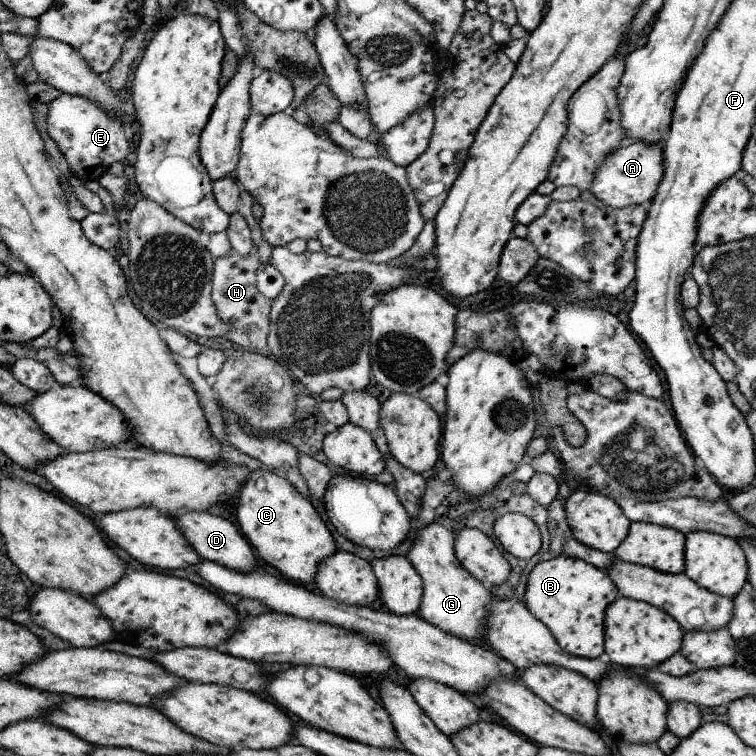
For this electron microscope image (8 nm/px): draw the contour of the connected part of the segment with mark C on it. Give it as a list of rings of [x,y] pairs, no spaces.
[[[256,469],[251,472],[251,476],[239,496],[236,524],[251,546],[259,551],[260,558],[278,570],[284,579],[304,587],[315,580],[319,565],[339,550],[332,533],[319,513],[310,500],[301,495],[299,489],[288,479],[269,470]]]

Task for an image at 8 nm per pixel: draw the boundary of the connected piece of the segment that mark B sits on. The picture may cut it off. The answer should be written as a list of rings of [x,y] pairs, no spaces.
[[[566,554],[553,559],[550,558],[547,561],[540,561],[536,564],[530,571],[525,595],[523,596],[528,610],[551,630],[551,633],[564,652],[587,659],[604,657],[604,613],[606,607],[618,597],[620,597],[619,590],[606,572],[596,568],[589,562],[572,558]]]

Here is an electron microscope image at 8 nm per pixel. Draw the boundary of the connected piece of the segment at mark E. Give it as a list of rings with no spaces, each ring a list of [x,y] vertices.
[[[62,93],[47,104],[47,131],[69,164],[71,175],[96,183],[114,162],[130,159],[130,138],[116,115],[111,115],[94,101]]]

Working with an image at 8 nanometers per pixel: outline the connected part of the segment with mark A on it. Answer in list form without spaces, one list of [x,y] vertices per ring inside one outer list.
[[[662,140],[653,145],[646,141],[633,141],[620,146],[597,169],[590,194],[601,205],[613,209],[644,206],[647,210],[663,177],[663,146]]]

